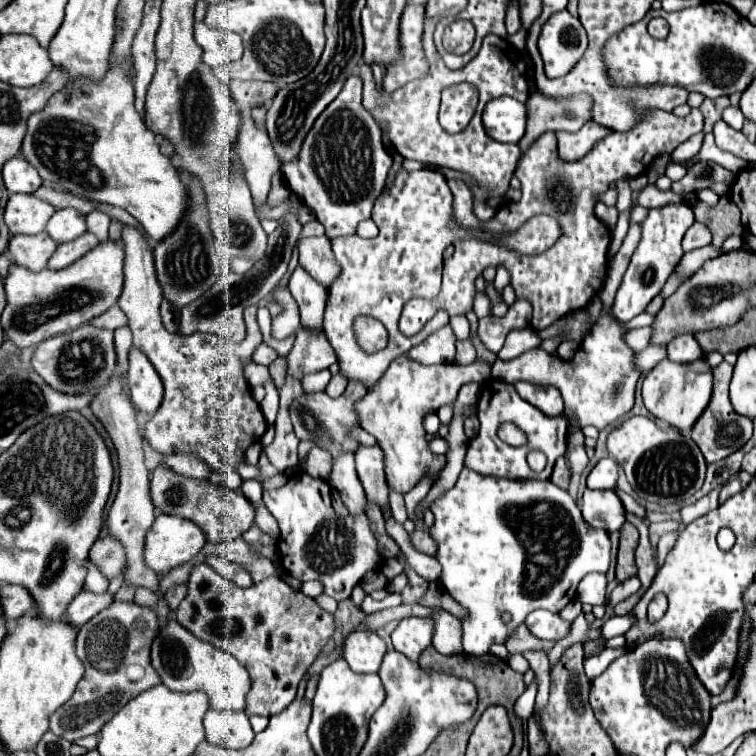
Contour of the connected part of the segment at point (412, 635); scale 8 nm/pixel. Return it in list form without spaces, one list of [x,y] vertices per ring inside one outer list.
[[[406,617],[392,631],[394,649],[410,657],[412,661],[418,661],[420,651],[424,651],[424,647],[430,645],[430,639],[432,639],[432,621],[422,617]]]

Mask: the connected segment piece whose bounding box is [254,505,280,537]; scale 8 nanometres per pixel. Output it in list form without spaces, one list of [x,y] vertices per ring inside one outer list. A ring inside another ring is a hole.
[[[258,505],[256,507],[256,521],[254,521],[262,531],[266,531],[268,535],[272,535],[272,537],[278,537],[278,523],[276,523],[276,519],[268,513],[268,509],[264,507],[264,505]]]

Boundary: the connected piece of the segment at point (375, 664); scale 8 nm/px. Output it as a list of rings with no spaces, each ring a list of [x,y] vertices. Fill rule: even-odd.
[[[352,631],[342,651],[354,673],[376,673],[386,653],[386,643],[374,631]]]

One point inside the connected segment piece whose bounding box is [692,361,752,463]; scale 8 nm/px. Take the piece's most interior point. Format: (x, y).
(720, 431)

